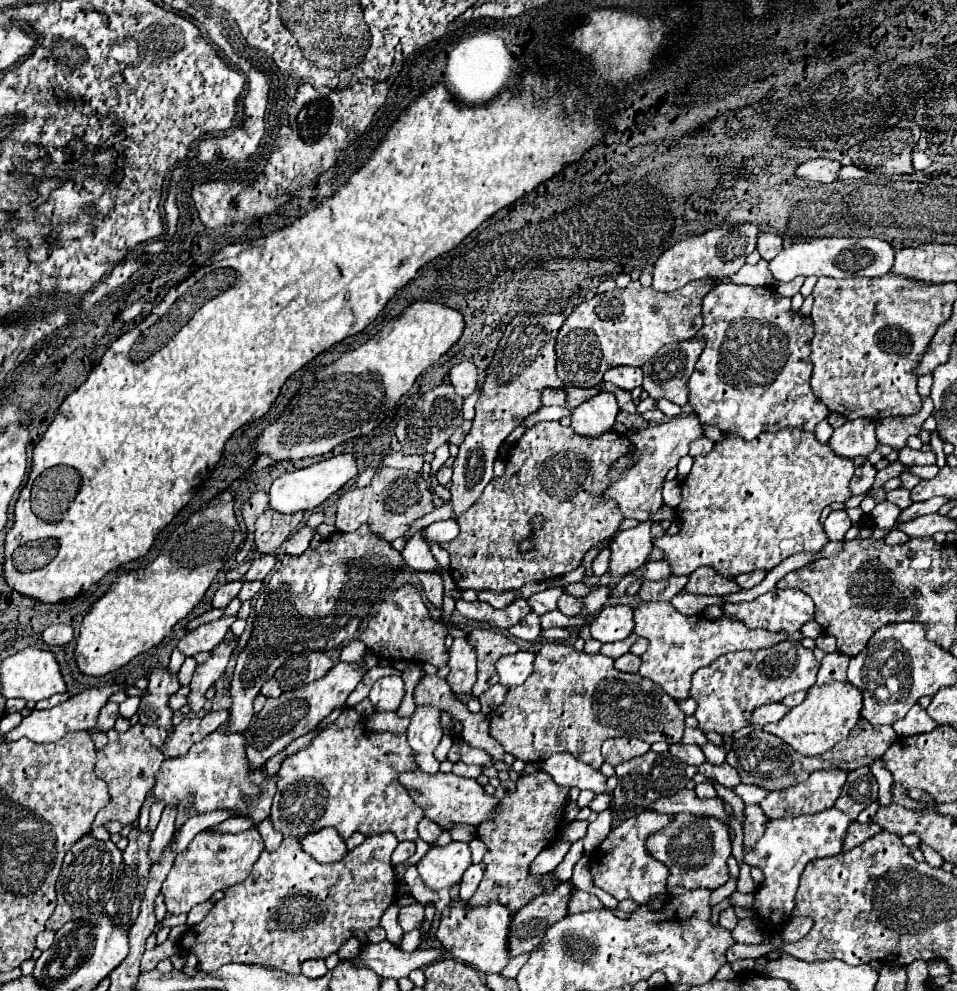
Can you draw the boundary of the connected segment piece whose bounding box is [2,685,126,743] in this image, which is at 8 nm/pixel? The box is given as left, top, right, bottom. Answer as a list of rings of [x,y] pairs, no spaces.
[[[112,685],[112,687],[100,687],[100,689],[86,689],[74,697],[70,697],[68,701],[52,707],[52,709],[44,709],[44,711],[38,711],[34,709],[28,717],[22,719],[22,723],[12,729],[10,733],[2,735],[2,741],[8,743],[8,741],[18,741],[22,737],[28,737],[30,741],[34,743],[50,743],[50,741],[58,741],[62,739],[66,733],[72,733],[72,731],[82,731],[82,729],[90,729],[94,727],[94,721],[102,709],[102,705],[118,691],[118,689],[126,689],[122,685]]]

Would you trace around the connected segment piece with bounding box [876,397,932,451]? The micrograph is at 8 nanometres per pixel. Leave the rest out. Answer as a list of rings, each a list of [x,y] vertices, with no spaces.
[[[925,397],[922,399],[922,409],[910,417],[892,417],[884,419],[876,427],[876,437],[880,443],[890,445],[892,449],[900,451],[906,447],[906,439],[910,435],[918,435],[922,429],[922,423],[932,415],[932,399]]]

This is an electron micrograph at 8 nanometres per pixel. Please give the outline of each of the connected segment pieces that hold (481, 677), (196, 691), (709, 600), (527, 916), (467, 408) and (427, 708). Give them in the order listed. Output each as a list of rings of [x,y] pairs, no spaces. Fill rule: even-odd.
[[[474,629],[468,635],[468,641],[478,655],[478,675],[472,687],[472,695],[480,697],[488,687],[498,683],[498,673],[494,667],[496,661],[502,655],[518,653],[518,645],[510,637],[494,629]]]
[[[234,635],[232,639],[224,639],[222,643],[218,643],[214,649],[212,649],[212,655],[208,661],[196,665],[194,669],[194,677],[190,681],[190,695],[188,695],[188,705],[194,713],[198,713],[204,703],[206,703],[206,697],[204,693],[220,679],[220,675],[226,671],[226,665],[230,661],[230,655],[232,651],[236,649],[238,645],[238,635]]]
[[[680,591],[670,603],[684,615],[696,615],[704,611],[708,605],[714,605],[714,603],[723,605],[724,601],[718,596],[694,595],[688,591]]]
[[[562,883],[552,893],[534,897],[514,913],[514,919],[508,927],[510,957],[532,951],[540,943],[540,937],[546,933],[546,929],[554,925],[554,921],[566,917],[570,889],[574,889],[572,883]]]
[[[480,389],[478,391],[475,391],[472,395],[470,395],[468,398],[464,400],[463,403],[463,418],[465,420],[472,420],[475,416],[475,405],[477,403],[477,398],[480,397],[481,391]]]
[[[416,705],[416,711],[410,717],[408,725],[408,743],[412,749],[416,749],[416,763],[426,773],[439,771],[440,762],[432,755],[436,745],[440,743],[440,737],[444,735],[440,725],[440,709],[432,705]]]

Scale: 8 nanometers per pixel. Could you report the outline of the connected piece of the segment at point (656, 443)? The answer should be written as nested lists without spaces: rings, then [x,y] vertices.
[[[696,415],[674,417],[666,423],[640,429],[638,435],[630,437],[630,441],[634,443],[634,455],[632,455],[636,459],[634,467],[622,471],[622,463],[624,463],[624,459],[622,459],[616,465],[616,469],[612,471],[612,485],[604,493],[604,497],[612,497],[618,503],[624,517],[646,521],[664,503],[662,501],[662,483],[664,483],[666,473],[678,465],[678,461],[688,453],[690,441],[694,441],[694,437],[698,437],[698,435],[702,435],[702,425]]]

